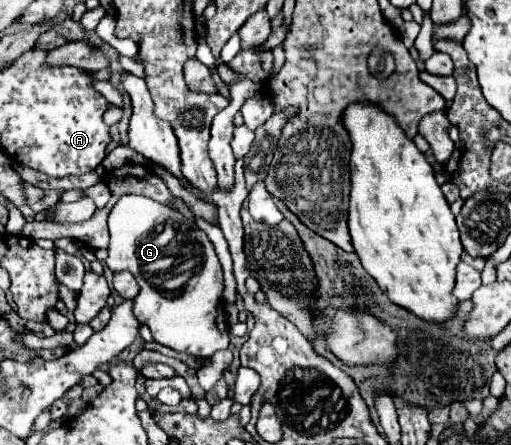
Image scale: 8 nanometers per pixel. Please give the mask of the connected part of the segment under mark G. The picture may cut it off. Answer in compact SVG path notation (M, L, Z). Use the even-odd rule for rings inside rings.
M123 196L109 214L109 258L107 266L111 270L129 270L139 282L139 294L133 300L133 314L137 320L147 326L155 342L175 350L195 356L211 356L217 350L229 346L229 324L225 320L225 308L221 302L223 292L223 272L221 262L215 254L215 248L207 234L199 230L191 220L183 220L173 208L159 204L147 196ZM185 272L185 284L169 284L171 278Z

